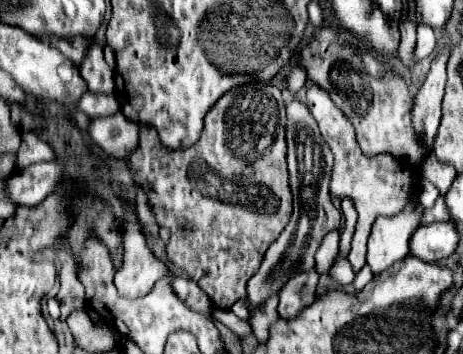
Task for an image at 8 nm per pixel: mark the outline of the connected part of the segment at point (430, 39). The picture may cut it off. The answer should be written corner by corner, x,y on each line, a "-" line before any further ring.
419,25
417,29
417,45
415,45
415,61
425,59
435,49
435,35
433,29
427,25

